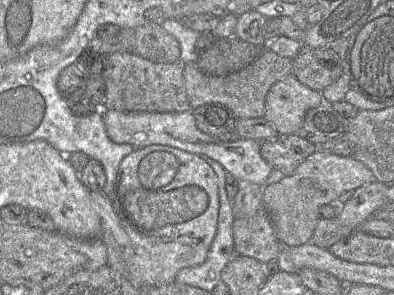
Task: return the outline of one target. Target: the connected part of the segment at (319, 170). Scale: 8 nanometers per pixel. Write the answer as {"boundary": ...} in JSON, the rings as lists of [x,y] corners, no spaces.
{"boundary":[[[317,148],[299,165],[294,174],[263,187],[263,209],[282,246],[296,247],[312,241],[323,205],[373,182],[377,182],[373,172],[354,157],[343,157]]]}

